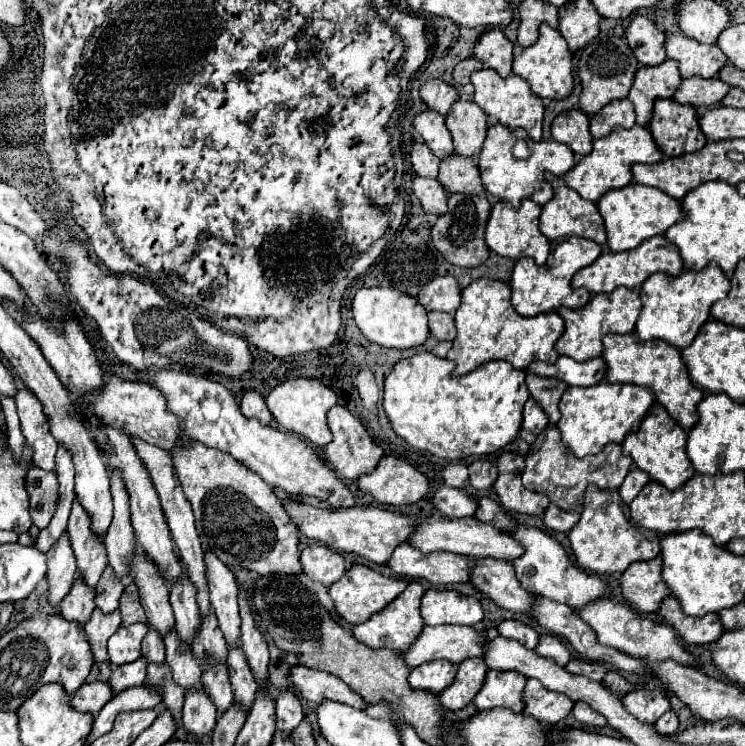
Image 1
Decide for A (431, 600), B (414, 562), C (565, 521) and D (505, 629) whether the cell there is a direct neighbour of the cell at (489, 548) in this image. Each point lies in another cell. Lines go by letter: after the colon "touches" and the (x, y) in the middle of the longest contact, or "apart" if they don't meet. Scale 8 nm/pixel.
A: apart
B: touches (439, 551)
C: apart
D: apart

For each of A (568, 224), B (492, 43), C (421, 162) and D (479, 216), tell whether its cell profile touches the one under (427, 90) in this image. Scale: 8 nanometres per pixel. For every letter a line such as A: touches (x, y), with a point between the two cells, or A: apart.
A: apart
B: apart
C: apart
D: apart

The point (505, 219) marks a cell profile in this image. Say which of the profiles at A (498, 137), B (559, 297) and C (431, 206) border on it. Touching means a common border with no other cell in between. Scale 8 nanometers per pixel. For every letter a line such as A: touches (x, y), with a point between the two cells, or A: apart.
A: touches (520, 202)
B: touches (533, 258)
C: apart

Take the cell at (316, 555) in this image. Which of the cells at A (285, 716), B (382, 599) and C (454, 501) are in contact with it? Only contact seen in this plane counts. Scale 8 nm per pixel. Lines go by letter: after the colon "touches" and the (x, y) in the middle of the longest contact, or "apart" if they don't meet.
A: apart
B: touches (341, 576)
C: apart

